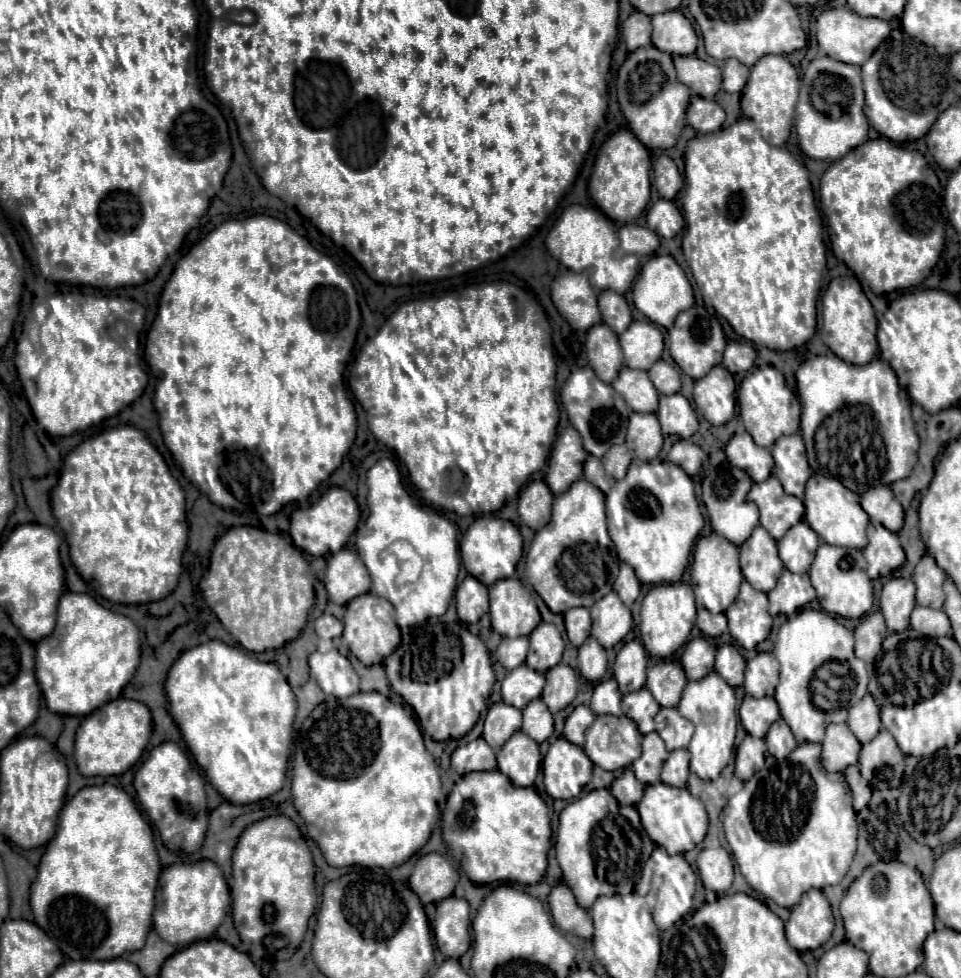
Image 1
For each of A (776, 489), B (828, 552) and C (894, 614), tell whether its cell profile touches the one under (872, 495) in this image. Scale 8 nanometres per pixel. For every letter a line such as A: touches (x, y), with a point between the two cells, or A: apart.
A: apart
B: apart
C: apart

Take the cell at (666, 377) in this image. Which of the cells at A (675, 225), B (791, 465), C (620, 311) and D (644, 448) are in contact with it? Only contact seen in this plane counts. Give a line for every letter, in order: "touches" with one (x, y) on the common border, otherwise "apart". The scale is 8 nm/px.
A: apart
B: apart
C: apart
D: apart

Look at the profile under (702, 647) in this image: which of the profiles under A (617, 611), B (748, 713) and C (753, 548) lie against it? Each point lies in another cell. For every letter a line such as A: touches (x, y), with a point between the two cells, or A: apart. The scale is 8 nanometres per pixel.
A: apart
B: apart
C: apart

